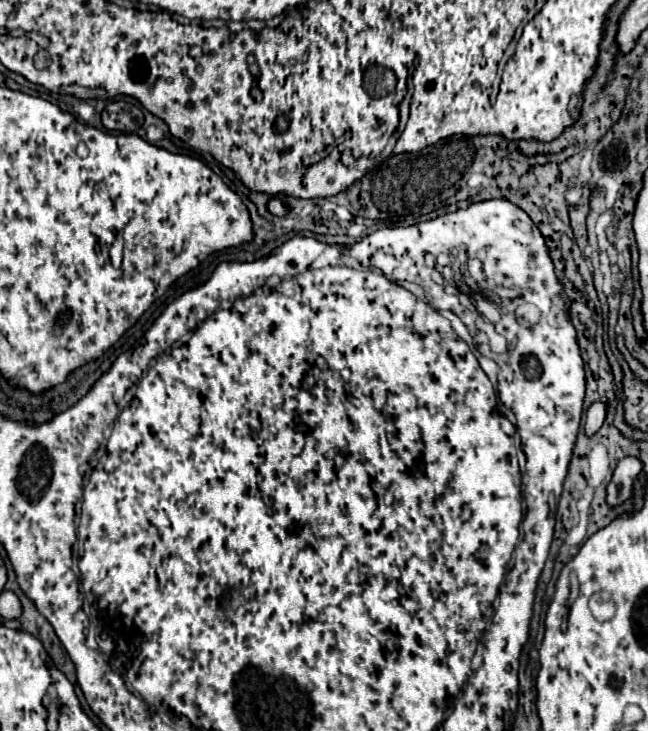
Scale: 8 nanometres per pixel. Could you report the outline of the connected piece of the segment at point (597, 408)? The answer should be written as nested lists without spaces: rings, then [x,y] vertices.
[[[602,398],[598,402],[594,402],[588,412],[586,412],[586,424],[584,424],[584,430],[588,436],[592,436],[606,420],[606,412],[608,412],[608,402]]]

